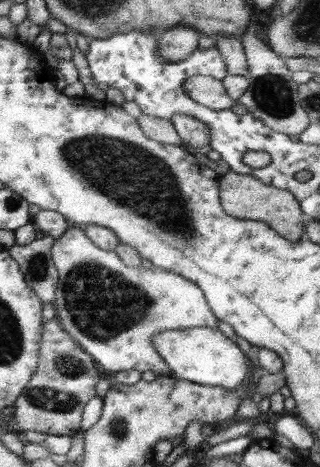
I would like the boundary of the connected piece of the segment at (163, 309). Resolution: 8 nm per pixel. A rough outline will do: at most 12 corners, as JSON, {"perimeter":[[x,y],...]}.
{"perimeter":[[72,225],[60,326],[105,371],[172,377],[169,329],[219,327],[204,293]]}

